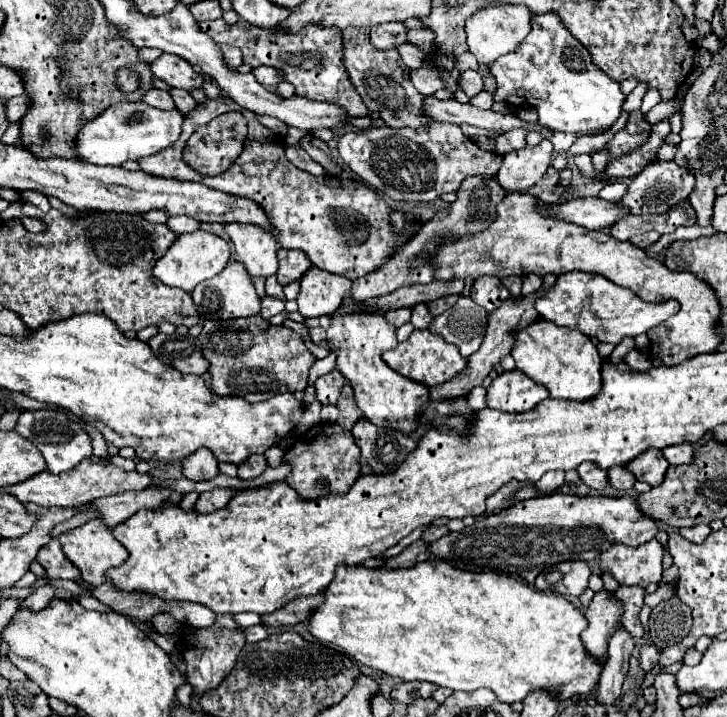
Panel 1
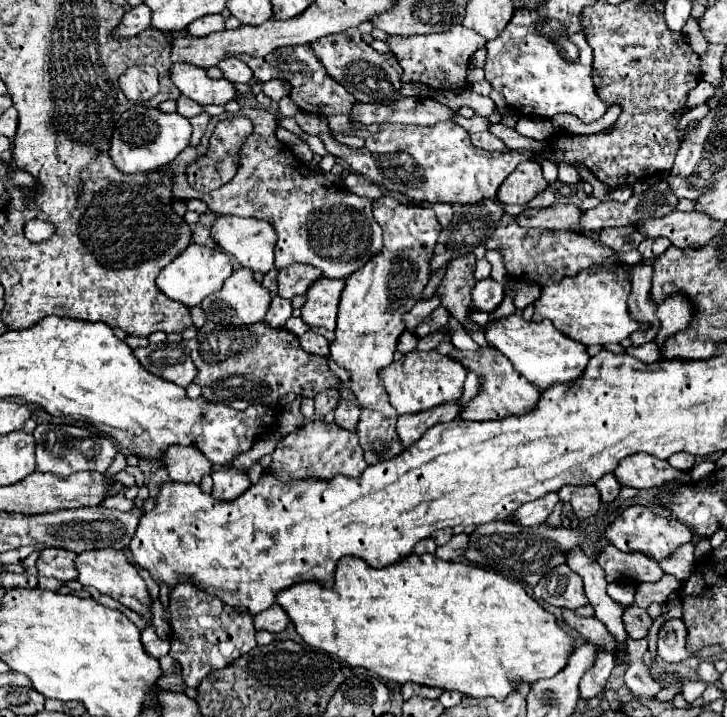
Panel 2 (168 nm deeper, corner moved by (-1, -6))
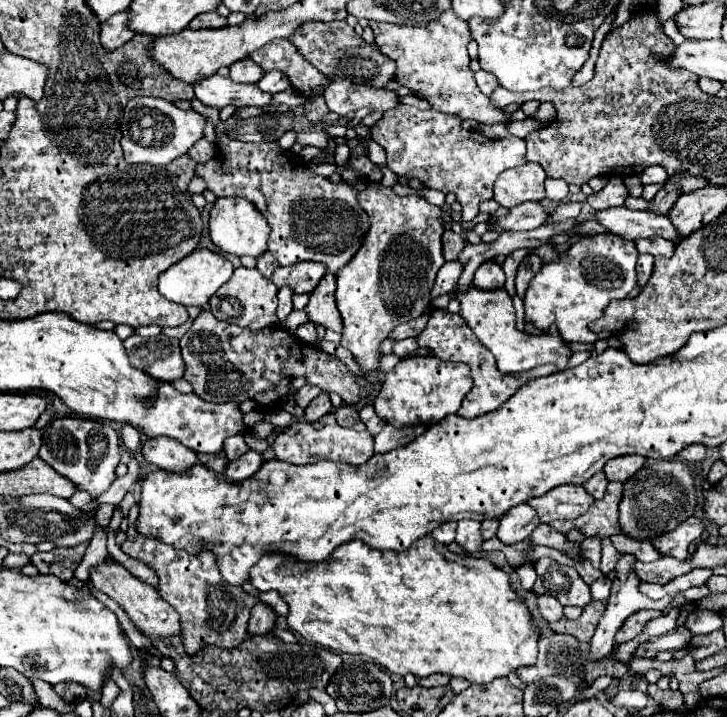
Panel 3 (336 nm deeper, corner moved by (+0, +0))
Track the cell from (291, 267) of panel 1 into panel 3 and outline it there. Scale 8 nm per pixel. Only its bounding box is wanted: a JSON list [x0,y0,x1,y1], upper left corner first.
[271,262,327,294]

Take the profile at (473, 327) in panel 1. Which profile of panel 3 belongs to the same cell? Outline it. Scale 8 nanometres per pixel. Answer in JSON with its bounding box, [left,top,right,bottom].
[393,338,417,358]

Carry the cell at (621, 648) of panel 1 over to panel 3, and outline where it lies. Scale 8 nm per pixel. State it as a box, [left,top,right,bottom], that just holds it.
[529,524,579,560]

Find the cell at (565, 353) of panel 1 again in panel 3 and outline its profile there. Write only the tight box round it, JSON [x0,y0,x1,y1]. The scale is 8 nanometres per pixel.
[453,286,573,374]

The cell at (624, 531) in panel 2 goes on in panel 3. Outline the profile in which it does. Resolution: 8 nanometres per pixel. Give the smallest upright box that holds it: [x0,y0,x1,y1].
[653,516,705,560]

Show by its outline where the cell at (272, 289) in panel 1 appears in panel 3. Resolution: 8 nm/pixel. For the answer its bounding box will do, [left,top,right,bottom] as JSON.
[257,252,279,278]

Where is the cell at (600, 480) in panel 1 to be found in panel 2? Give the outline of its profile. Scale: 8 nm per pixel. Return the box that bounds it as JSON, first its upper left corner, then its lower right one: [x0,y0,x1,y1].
[558,484,600,518]

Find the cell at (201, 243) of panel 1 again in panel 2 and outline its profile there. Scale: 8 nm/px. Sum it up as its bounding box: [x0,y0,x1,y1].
[156,244,234,308]

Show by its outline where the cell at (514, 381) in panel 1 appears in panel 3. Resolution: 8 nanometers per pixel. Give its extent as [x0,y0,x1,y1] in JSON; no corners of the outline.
[417,310,557,418]

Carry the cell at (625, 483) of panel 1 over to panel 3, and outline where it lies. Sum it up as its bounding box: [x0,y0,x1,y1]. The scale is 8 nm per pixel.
[583,472,607,498]

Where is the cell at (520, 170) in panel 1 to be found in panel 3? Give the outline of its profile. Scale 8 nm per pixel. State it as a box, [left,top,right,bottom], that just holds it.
[493,162,545,208]

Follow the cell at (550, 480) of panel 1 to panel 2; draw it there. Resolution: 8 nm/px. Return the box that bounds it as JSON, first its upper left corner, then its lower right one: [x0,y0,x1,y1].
[514,492,560,526]

